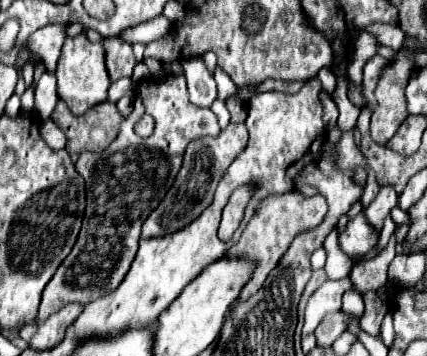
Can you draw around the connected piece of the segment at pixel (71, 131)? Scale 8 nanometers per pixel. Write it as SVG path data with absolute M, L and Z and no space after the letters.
M59 101L55 113L51 113L51 121L67 135L67 151L81 153L81 151L101 151L107 147L119 131L123 115L117 111L115 103L103 101L85 115L77 117L69 111L69 107Z

